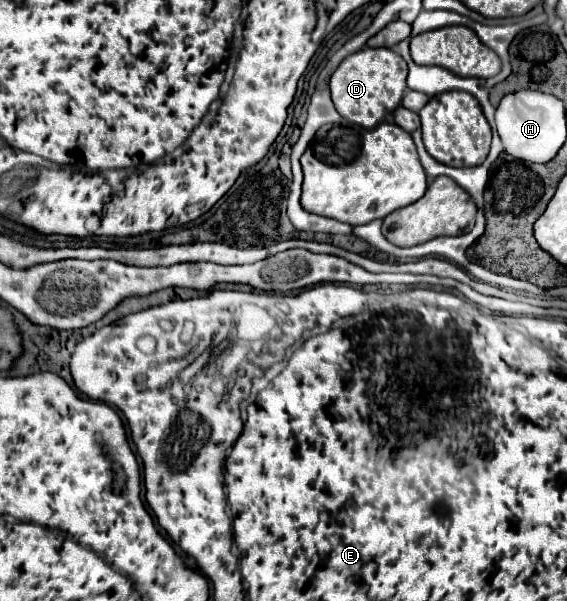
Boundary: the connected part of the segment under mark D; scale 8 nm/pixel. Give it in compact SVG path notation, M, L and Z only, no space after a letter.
M364 48L344 58L334 70L330 77L330 91L332 102L344 120L372 130L384 122L388 112L394 112L394 108L400 106L406 92L406 62L400 54L388 48Z

